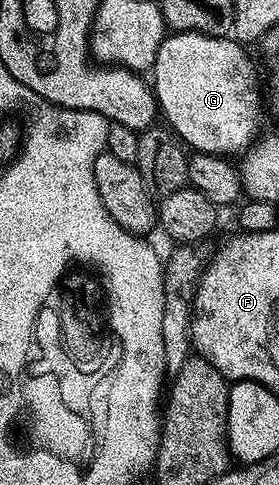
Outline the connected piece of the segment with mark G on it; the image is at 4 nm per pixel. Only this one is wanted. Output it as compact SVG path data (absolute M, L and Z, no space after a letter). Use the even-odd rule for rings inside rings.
M197 32L165 35L158 58L150 69L156 103L162 116L168 119L167 127L193 153L205 152L207 156L232 158L235 152L240 154L251 148L257 139L256 131L260 128L260 84L256 81L256 68L244 52L247 52L245 45L228 36L207 36Z

